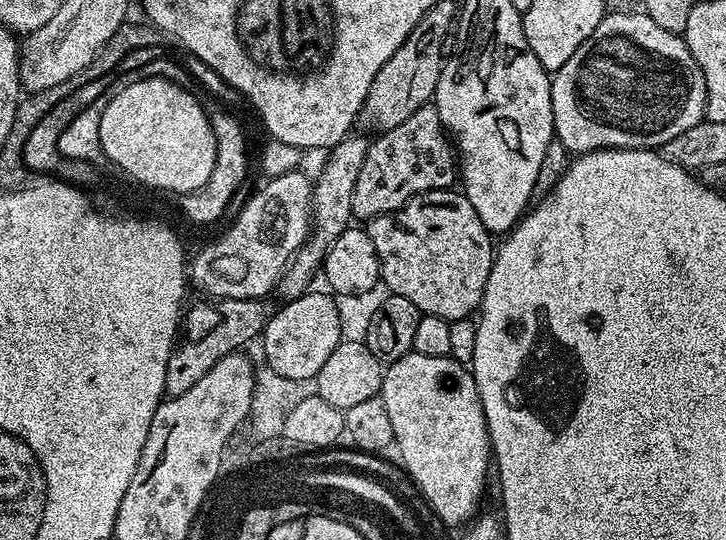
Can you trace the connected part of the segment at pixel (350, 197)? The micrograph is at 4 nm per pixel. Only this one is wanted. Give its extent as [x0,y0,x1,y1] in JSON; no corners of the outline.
[275,134,370,302]

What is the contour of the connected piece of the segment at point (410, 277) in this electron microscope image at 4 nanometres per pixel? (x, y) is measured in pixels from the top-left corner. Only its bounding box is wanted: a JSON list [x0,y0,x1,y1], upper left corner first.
[366,188,494,322]

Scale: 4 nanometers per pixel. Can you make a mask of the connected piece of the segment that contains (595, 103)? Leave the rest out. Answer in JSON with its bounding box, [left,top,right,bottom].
[552,11,706,154]

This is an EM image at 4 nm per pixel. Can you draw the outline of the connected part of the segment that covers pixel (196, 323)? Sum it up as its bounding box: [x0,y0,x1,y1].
[165,298,274,396]

